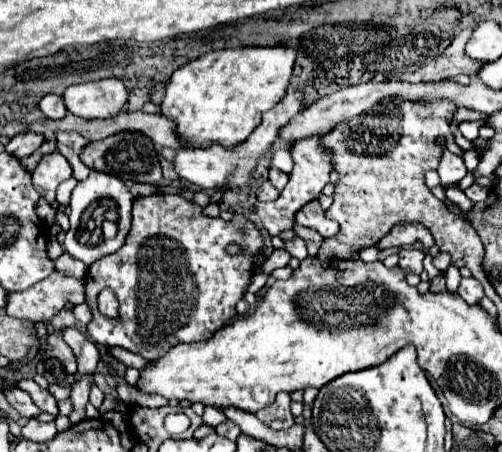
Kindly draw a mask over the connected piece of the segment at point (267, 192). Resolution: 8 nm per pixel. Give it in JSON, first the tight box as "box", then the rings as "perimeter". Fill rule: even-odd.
{"box":[256,181,280,201],"perimeter":[[[270,181],[260,183],[260,187],[256,189],[256,197],[258,197],[258,201],[274,201],[274,199],[278,199],[278,195],[280,195],[280,191],[274,189],[274,187],[270,185]]]}

